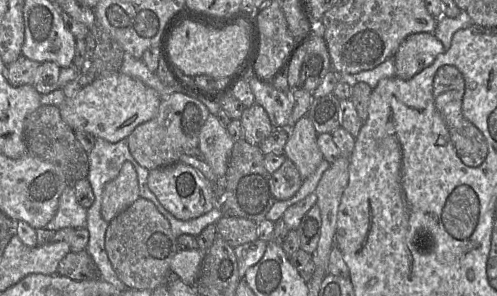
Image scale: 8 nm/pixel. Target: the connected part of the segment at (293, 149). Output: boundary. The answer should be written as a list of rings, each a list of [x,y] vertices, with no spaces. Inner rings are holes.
[[[303,116],[292,128],[287,129],[289,137],[284,155],[296,165],[304,180],[315,172],[324,159],[317,145],[318,133],[307,116]]]

